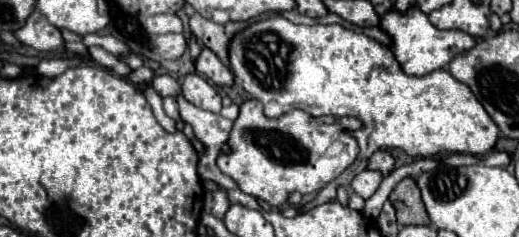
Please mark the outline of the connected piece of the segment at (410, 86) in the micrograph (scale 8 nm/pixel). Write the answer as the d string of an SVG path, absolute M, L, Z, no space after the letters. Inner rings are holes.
M270 16L232 36L228 60L242 88L264 104L268 118L304 110L310 116L352 116L362 122L360 130L348 132L360 146L356 162L316 194L318 206L336 200L336 188L348 188L378 148L400 148L414 158L442 152L482 156L498 140L492 118L470 88L450 72L434 70L426 76L408 76L388 46L340 24L302 26L282 16Z

